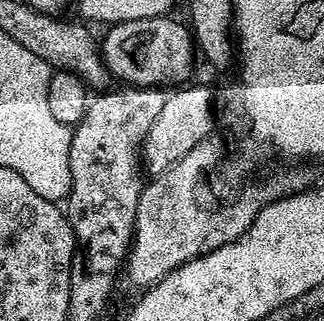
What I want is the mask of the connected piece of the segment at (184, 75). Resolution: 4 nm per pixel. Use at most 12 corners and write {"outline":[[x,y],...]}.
{"outline":[[172,16],[109,25],[109,75],[187,83],[198,50]]}

